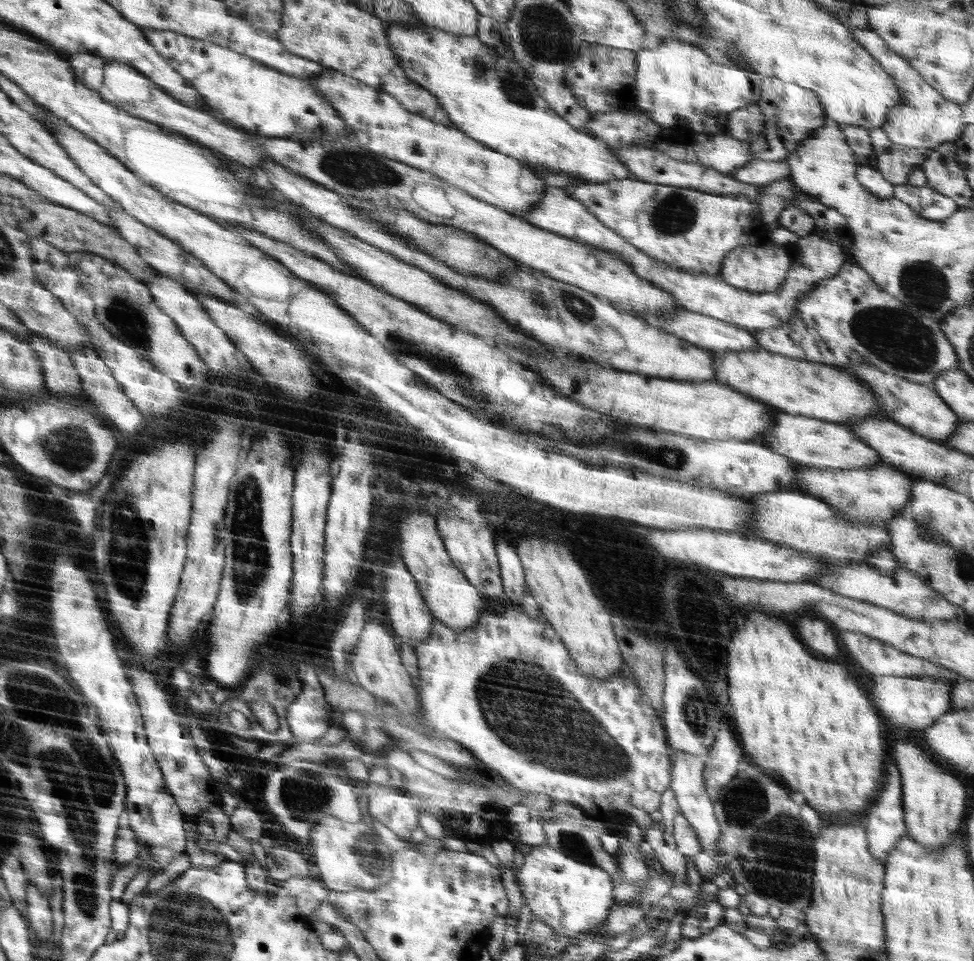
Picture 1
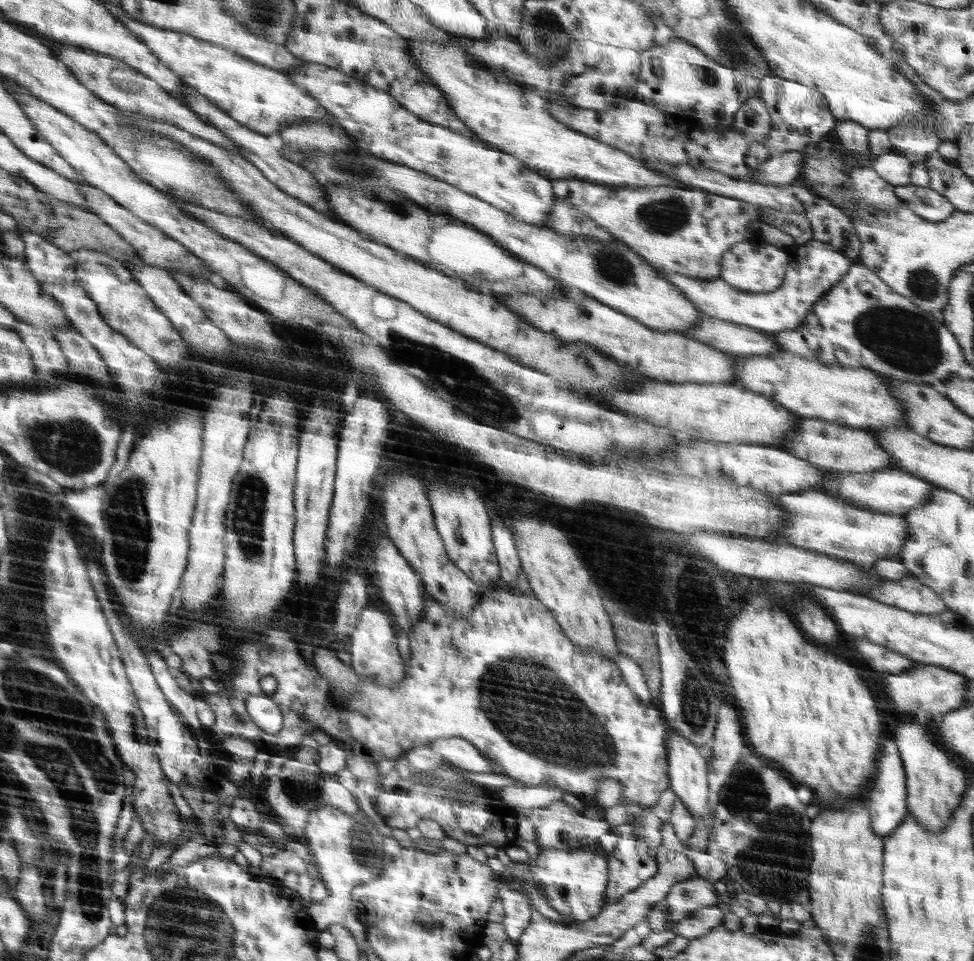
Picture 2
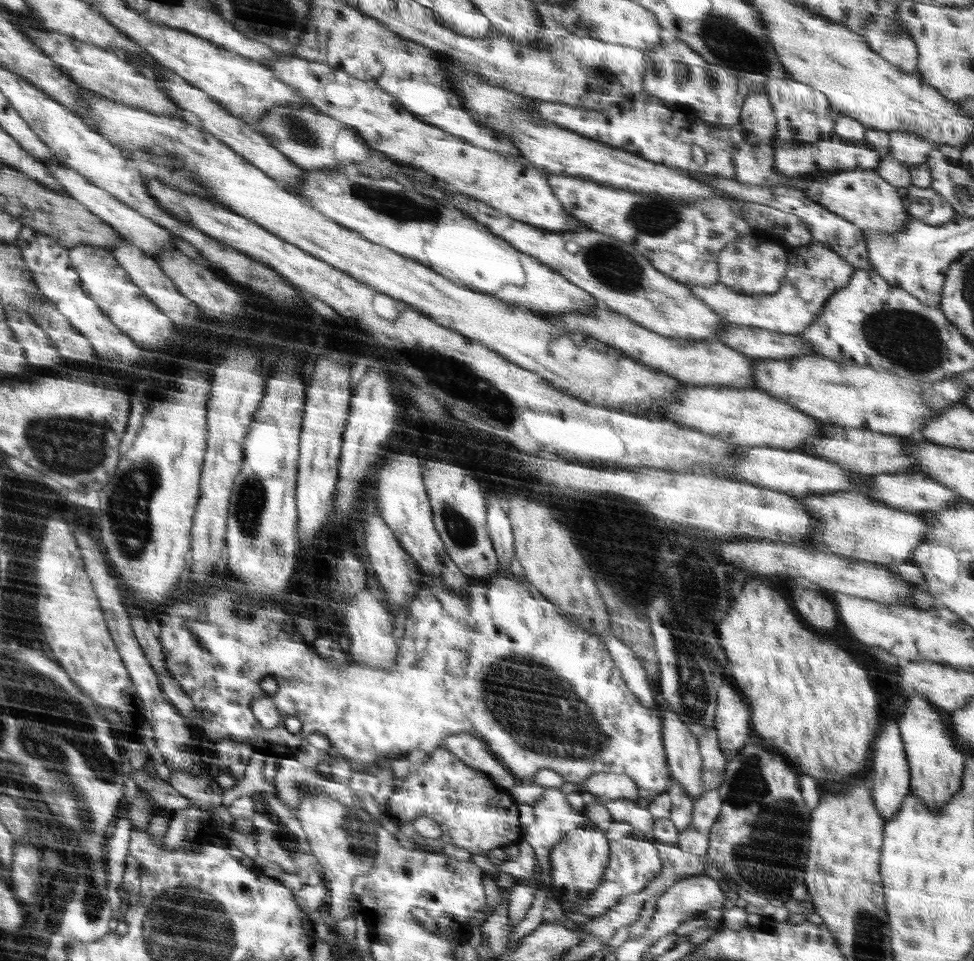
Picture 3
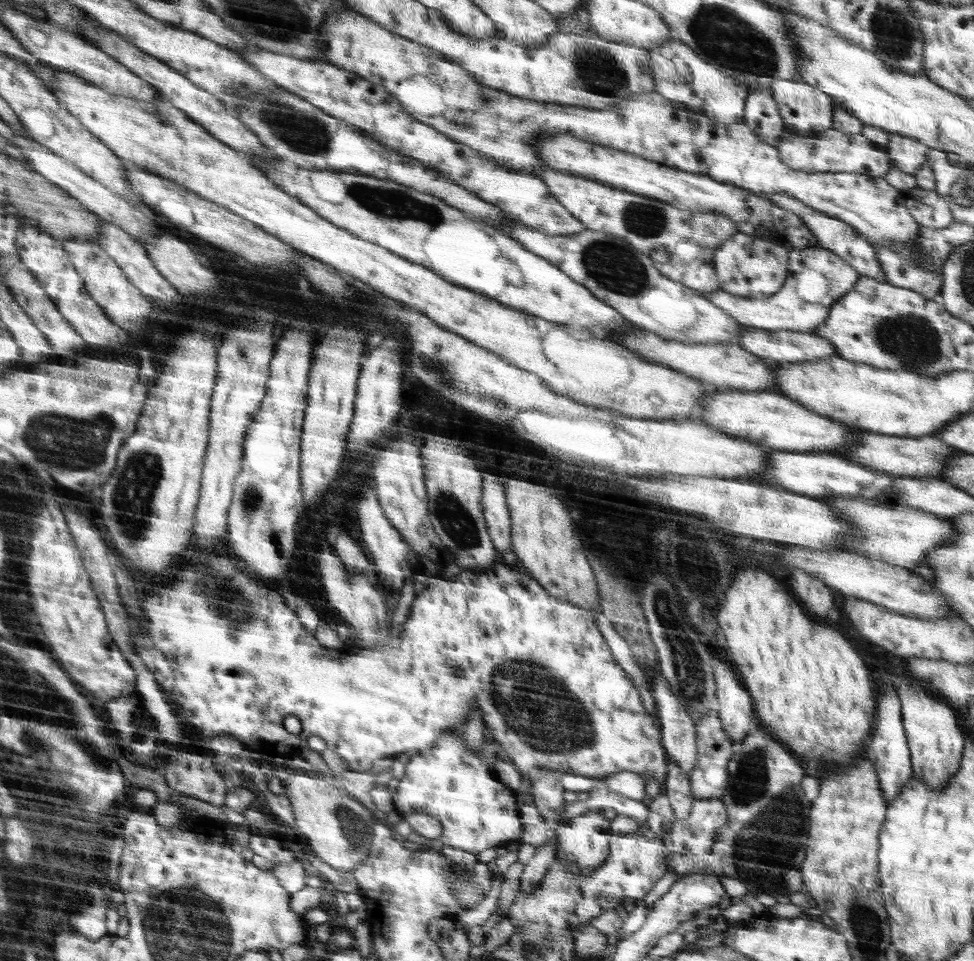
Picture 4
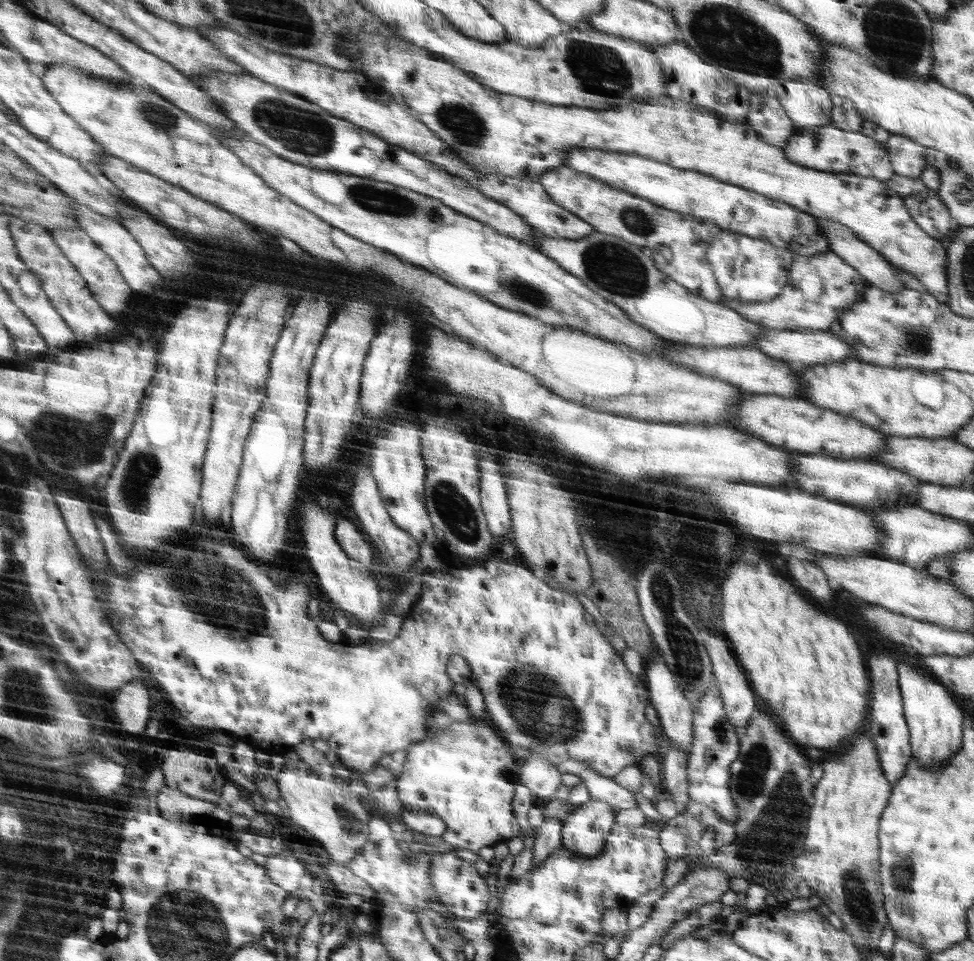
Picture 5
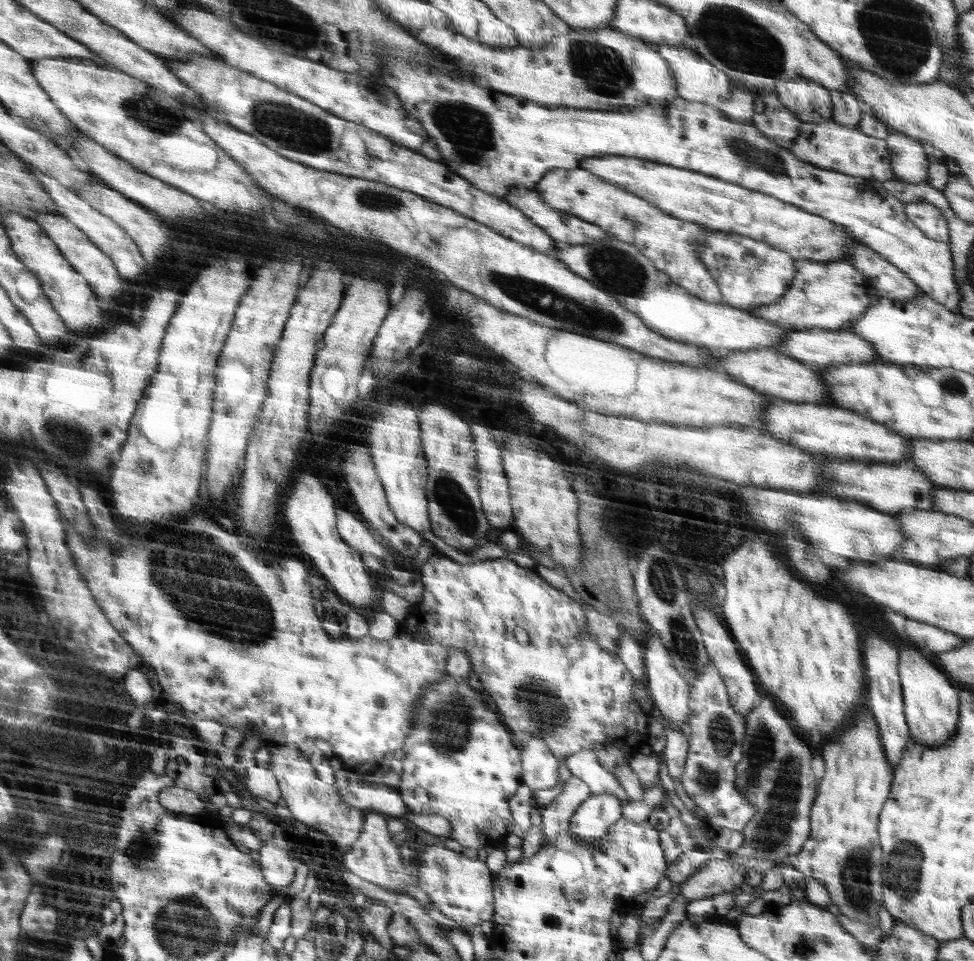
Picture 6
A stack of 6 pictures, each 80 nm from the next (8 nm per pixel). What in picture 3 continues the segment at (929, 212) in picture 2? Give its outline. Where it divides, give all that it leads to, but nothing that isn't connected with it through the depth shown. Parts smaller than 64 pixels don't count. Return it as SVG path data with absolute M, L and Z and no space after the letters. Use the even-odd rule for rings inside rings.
M910 185L897 189L910 216L926 224L946 224L956 214L951 204L931 186L920 188Z

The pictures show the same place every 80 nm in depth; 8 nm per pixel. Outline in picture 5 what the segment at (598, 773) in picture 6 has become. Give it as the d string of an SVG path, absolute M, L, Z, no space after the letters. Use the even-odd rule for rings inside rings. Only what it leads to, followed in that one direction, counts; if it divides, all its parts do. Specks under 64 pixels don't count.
M564 760L556 766L558 772L575 774L584 780L588 789L589 800L600 800L619 810L630 810L637 807L633 794L622 788L613 777L602 776L581 760Z

